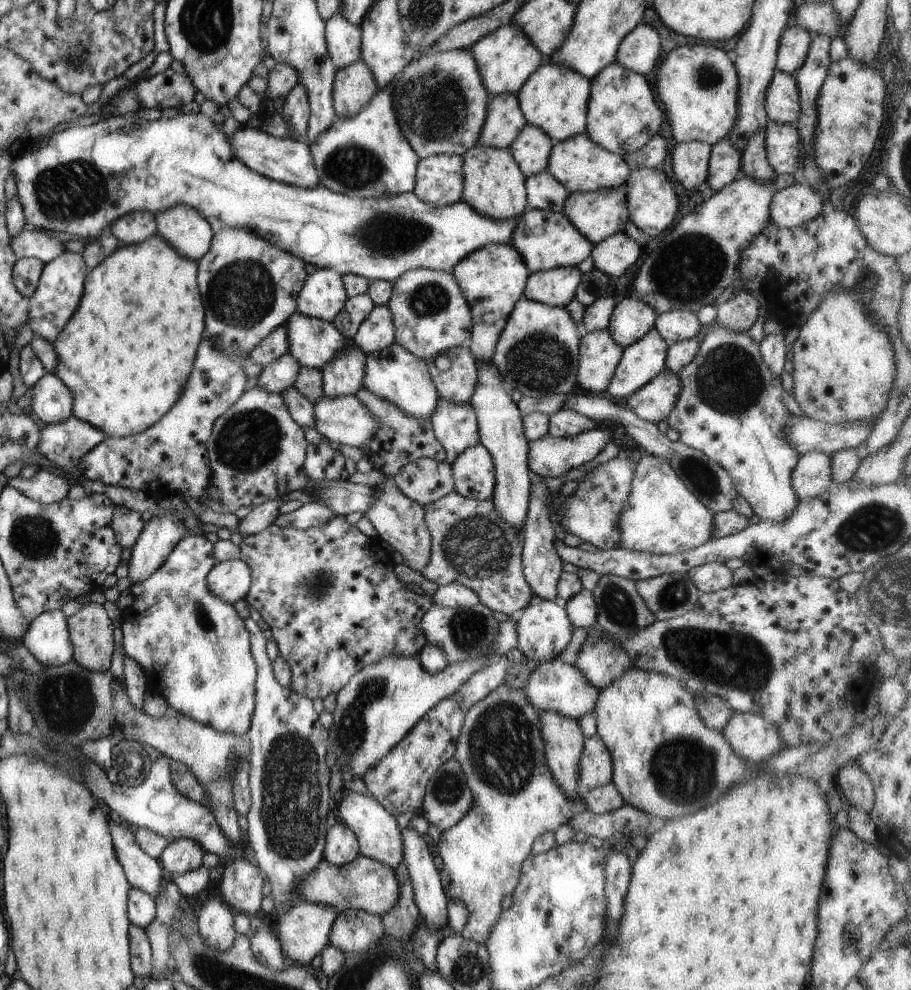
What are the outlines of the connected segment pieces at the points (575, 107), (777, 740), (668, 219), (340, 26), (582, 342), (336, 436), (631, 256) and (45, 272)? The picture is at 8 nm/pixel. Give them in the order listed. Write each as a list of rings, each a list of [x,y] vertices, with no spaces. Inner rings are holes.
[[[546,59],[516,94],[525,122],[539,128],[554,143],[584,133],[590,90],[591,82],[583,74]]]
[[[733,712],[720,734],[746,763],[758,765],[787,746],[775,724],[753,713]]]
[[[639,168],[639,170],[629,172],[624,184],[627,188],[627,212],[629,212],[630,223],[651,243],[656,241],[659,234],[665,232],[671,226],[675,212],[677,212],[678,202],[671,182],[660,168]]]
[[[339,12],[325,21],[324,38],[327,55],[335,70],[360,59],[359,26],[349,24]]]
[[[607,330],[583,335],[579,340],[579,364],[575,374],[577,390],[595,395],[605,391],[623,352]]]
[[[354,395],[321,396],[313,403],[313,427],[330,443],[363,448],[379,428],[377,420],[367,412]]]
[[[624,231],[615,232],[593,245],[590,258],[593,268],[608,279],[619,278],[638,259],[641,249]]]
[[[68,251],[61,252],[51,262],[44,264],[38,288],[35,293],[28,297],[30,304],[29,319],[26,324],[33,332],[33,336],[39,336],[48,342],[55,342],[67,320],[74,314],[83,293],[83,284],[88,269],[81,258],[81,254],[74,254]]]

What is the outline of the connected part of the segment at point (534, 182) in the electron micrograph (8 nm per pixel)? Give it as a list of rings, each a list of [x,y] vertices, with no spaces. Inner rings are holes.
[[[547,170],[524,178],[526,205],[531,209],[561,212],[568,193]]]

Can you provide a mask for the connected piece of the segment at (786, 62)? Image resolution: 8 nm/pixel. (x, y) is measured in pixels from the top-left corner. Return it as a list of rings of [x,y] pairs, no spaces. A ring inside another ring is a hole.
[[[801,24],[786,26],[779,36],[776,71],[791,75],[795,70],[799,70],[805,62],[809,42],[810,33]]]

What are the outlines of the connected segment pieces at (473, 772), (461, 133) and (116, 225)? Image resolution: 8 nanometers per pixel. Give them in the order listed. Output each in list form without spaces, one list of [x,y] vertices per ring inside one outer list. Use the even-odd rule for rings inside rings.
[[[502,683],[466,711],[456,741],[454,758],[467,778],[472,797],[471,808],[459,822],[441,833],[434,845],[442,861],[438,874],[448,900],[461,900],[467,911],[468,916],[460,936],[484,945],[489,940],[497,916],[502,912],[501,900],[512,894],[517,886],[521,862],[530,854],[535,838],[544,832],[554,831],[555,846],[571,841],[575,832],[571,831],[566,821],[576,810],[575,805],[571,806],[571,802],[563,796],[563,790],[551,778],[545,761],[538,711],[519,689],[515,690]]]
[[[469,49],[441,50],[413,57],[403,66],[394,79],[391,106],[401,136],[418,159],[437,154],[462,157],[479,138],[490,98]]]
[[[133,210],[119,216],[109,227],[108,232],[119,244],[136,244],[156,234],[156,224],[150,211]]]

